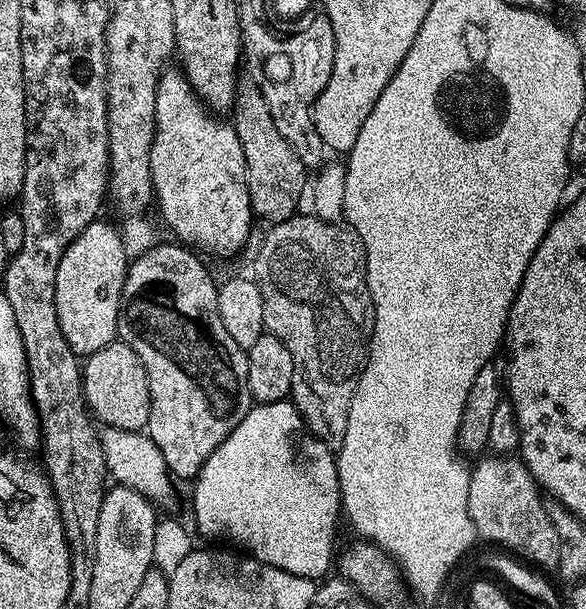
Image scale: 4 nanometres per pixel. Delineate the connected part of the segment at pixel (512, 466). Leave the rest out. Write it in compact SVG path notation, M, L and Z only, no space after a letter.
M488 454L471 469L468 477L468 509L477 533L488 540L493 540L501 549L523 558L529 565L537 569L558 569L558 533L554 531L554 522L544 509L545 497L538 487L536 479L528 472L523 460L512 454Z

